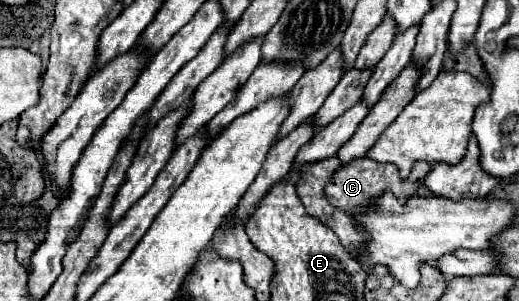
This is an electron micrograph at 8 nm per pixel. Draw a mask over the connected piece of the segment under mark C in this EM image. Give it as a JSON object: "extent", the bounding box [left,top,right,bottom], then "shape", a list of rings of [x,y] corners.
{"extent":[325,157,431,211],"shape":[[[361,157],[361,159],[355,159],[347,165],[341,165],[333,177],[329,179],[329,183],[325,185],[325,197],[327,201],[331,201],[331,205],[343,209],[343,211],[355,211],[355,209],[363,209],[373,197],[379,197],[379,193],[383,193],[385,189],[391,189],[395,193],[395,197],[401,197],[403,201],[413,197],[421,185],[421,181],[425,179],[427,171],[431,169],[429,163],[425,161],[417,161],[413,165],[413,171],[407,179],[401,179],[399,177],[399,171],[395,165],[391,163],[377,163],[369,157]]]}

